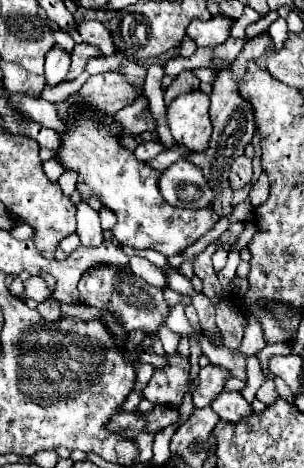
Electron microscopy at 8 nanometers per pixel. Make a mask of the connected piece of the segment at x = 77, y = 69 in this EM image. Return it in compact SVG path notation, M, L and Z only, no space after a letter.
M76 44L74 50L72 50L72 66L70 66L70 72L66 76L66 80L74 80L78 78L82 72L84 72L84 64L88 58L94 58L94 56L100 56L98 48L90 46L90 44Z

